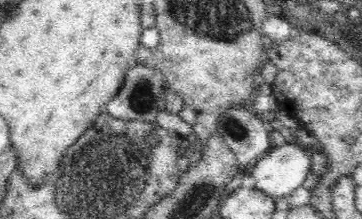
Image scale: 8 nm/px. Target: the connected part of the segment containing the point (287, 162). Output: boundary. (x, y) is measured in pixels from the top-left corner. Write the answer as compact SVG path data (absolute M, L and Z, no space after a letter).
M286 143L281 147L274 145L269 153L254 163L248 174L255 179L256 189L274 198L291 195L295 189L303 185L307 173L311 170L312 161L304 148L293 143Z

